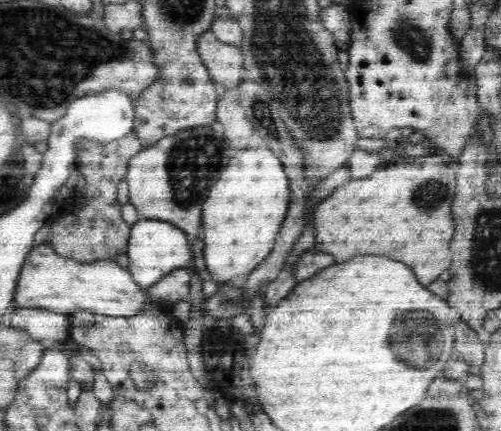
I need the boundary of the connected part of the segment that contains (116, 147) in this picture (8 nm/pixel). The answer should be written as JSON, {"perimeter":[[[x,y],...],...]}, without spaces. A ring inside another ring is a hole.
{"perimeter":[[[129,132],[126,137],[113,140],[109,144],[98,144],[83,140],[77,144],[78,169],[85,185],[82,190],[75,193],[65,193],[61,200],[63,210],[57,212],[55,220],[51,218],[51,234],[49,244],[55,253],[65,258],[92,263],[97,260],[115,260],[119,255],[125,254],[129,245],[129,234],[132,224],[123,221],[121,217],[121,203],[117,200],[117,185],[127,175],[131,158],[144,147],[134,134]],[[76,198],[82,199],[82,205],[74,202]]]}

